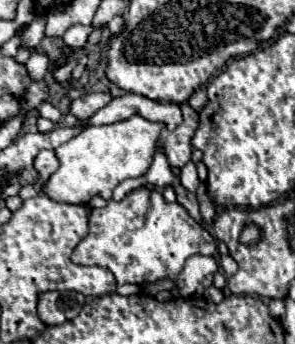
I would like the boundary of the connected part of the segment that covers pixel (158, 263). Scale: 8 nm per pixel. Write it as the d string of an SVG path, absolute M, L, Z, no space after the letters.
M137 187L119 203L109 201L103 209L89 211L89 233L73 249L73 263L101 265L111 269L117 283L147 285L161 279L175 279L191 255L213 255L215 239L179 203L163 201L155 189Z

